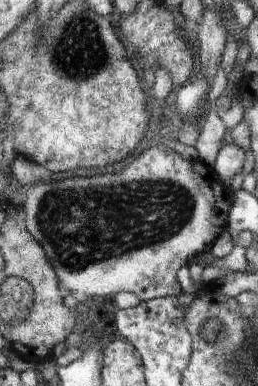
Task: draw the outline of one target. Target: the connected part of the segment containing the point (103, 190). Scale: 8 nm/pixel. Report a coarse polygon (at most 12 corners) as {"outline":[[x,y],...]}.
{"outline":[[164,138],[120,172],[28,185],[63,292],[184,297],[227,226]]}

